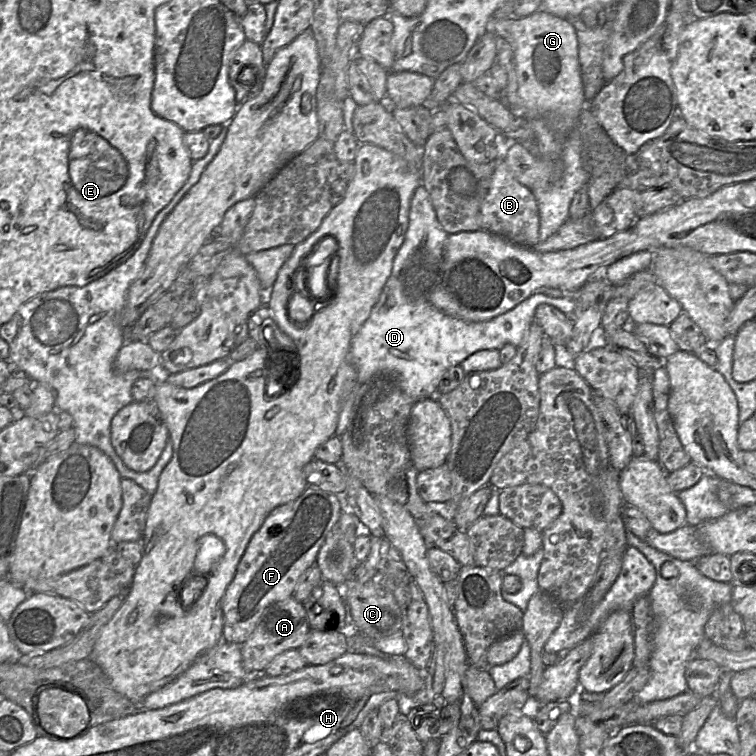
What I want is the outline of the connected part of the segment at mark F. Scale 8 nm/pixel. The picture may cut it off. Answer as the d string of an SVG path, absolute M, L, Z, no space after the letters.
M308 485L296 500L281 505L271 513L275 513L273 524L261 527L251 538L235 573L226 589L222 600L224 617L223 640L228 643L243 644L257 626L263 612L271 604L293 596L301 575L316 563L317 554L330 531L339 523L344 502L342 496L323 491Z

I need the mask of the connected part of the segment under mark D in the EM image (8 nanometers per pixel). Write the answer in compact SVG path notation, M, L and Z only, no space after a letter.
M420 185L410 201L408 229L394 257L391 274L351 344L350 358L358 385L376 375L390 375L412 401L427 397L438 401L437 387L448 368L459 365L479 350L500 350L505 344L519 347L526 339L539 304L552 305L566 315L573 314L575 298L552 298L542 293L532 294L511 310L487 321L468 322L439 311L430 302L430 292L439 273L448 235L437 219L429 193Z

